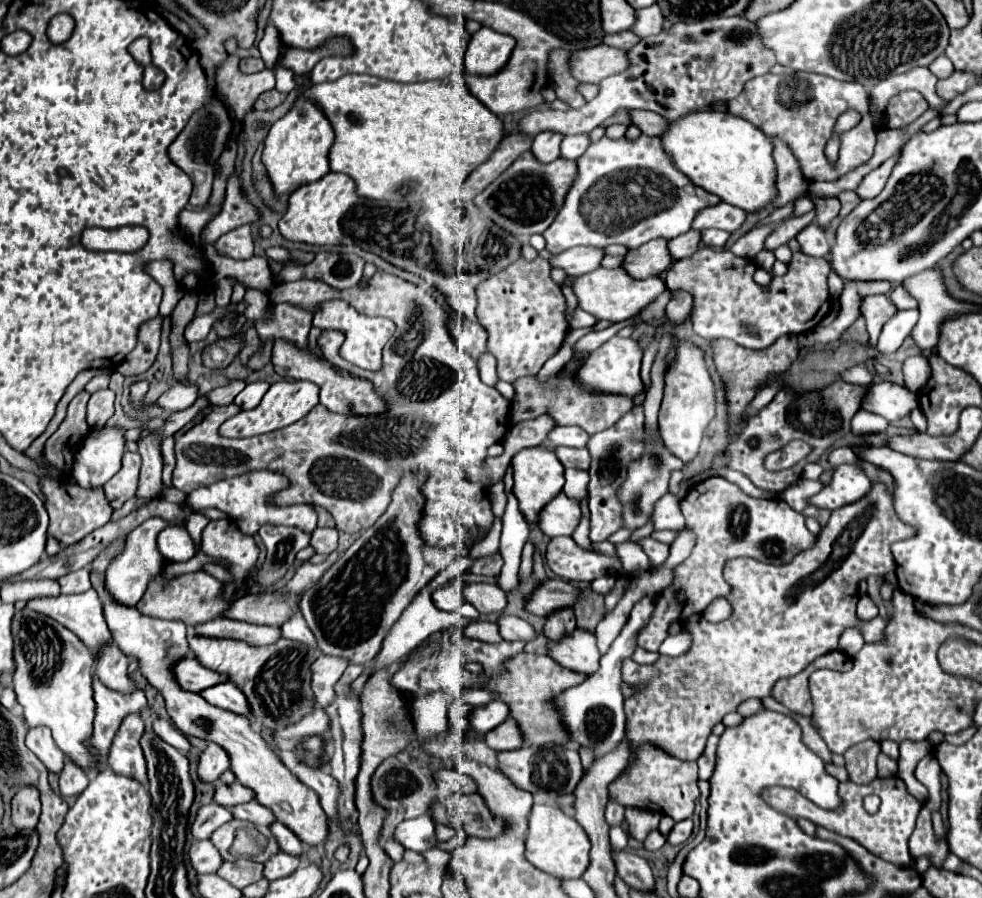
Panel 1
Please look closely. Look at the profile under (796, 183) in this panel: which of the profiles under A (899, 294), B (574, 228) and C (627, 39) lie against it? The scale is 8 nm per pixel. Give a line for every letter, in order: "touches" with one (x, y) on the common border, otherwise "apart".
A: apart
B: apart
C: apart

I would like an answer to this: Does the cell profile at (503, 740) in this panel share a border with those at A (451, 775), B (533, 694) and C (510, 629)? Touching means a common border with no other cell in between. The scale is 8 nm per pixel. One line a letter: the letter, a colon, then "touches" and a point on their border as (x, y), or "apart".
A: apart
B: touches (520, 728)
C: apart

